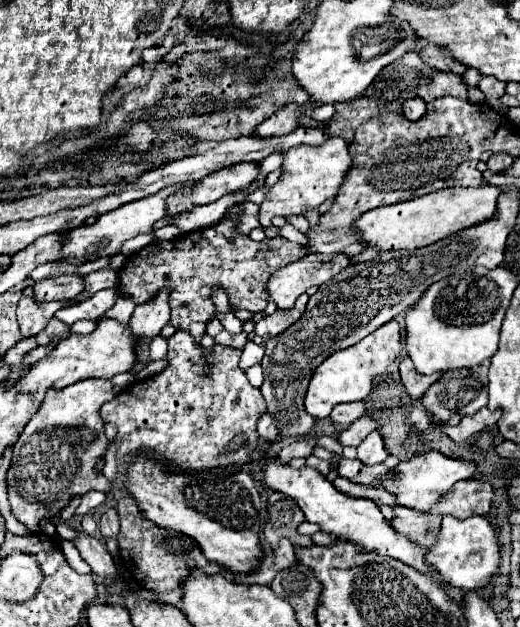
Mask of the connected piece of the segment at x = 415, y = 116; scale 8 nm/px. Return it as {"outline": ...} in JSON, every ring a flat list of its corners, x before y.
{"outline":[[411,98,411,100,405,100,403,102,403,114,409,118,409,120,419,120,425,112,425,102,423,98]]}

